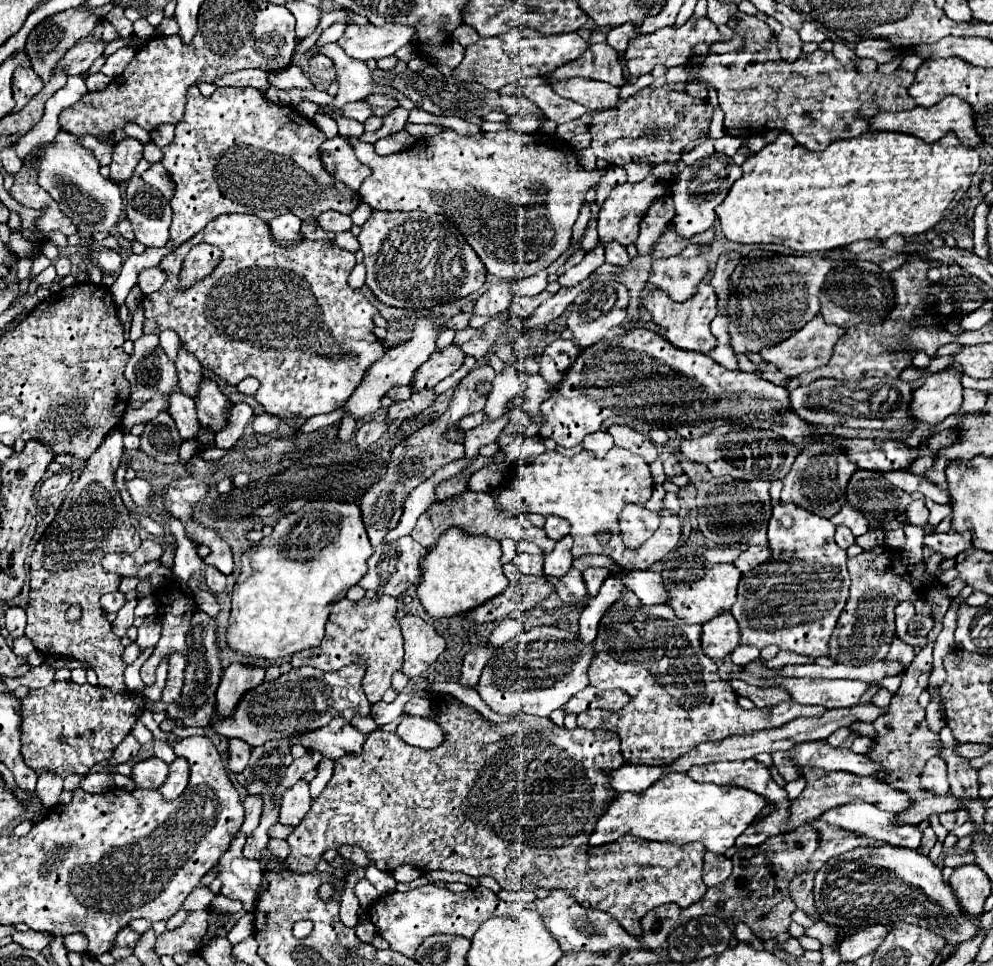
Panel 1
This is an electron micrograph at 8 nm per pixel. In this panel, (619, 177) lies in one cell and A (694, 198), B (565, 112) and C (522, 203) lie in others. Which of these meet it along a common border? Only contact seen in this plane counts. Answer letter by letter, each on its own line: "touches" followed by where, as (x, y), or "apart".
A: apart
B: apart
C: touches (600, 178)

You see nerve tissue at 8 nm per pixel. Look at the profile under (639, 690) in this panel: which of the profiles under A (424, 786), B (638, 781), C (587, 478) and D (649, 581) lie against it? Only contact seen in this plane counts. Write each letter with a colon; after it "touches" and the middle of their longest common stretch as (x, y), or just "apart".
A: touches (614, 733)
B: touches (645, 764)
C: apart
D: touches (641, 601)

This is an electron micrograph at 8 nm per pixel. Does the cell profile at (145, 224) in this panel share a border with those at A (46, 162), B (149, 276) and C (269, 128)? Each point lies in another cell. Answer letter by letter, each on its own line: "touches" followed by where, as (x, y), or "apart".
A: touches (123, 201)
B: apart
C: touches (169, 229)

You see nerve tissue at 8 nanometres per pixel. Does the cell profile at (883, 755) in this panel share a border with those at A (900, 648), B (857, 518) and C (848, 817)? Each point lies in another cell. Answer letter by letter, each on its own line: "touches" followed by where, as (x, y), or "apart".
A: touches (912, 661)
B: apart
C: touches (904, 822)

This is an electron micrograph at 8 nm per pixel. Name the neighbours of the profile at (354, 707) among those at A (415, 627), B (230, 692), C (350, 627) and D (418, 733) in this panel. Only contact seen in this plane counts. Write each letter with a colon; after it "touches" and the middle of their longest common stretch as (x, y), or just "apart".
A: apart
B: touches (238, 703)
C: touches (339, 669)
D: apart

